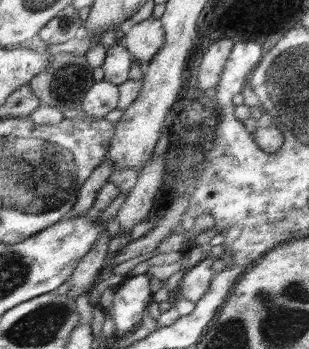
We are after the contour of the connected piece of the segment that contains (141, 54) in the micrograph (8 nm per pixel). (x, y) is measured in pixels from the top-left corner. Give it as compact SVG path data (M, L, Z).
M155 16L134 24L120 36L120 41L137 62L149 62L165 43L163 22Z

